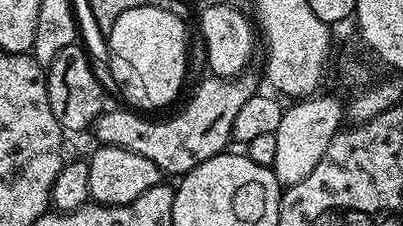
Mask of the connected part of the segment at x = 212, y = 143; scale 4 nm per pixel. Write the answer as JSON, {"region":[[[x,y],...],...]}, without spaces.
{"region":[[[244,73],[235,76],[233,79],[220,79],[218,77],[200,79],[199,84],[190,92],[191,100],[188,101],[187,108],[180,115],[175,115],[172,119],[163,119],[160,123],[154,123],[151,119],[142,119],[139,116],[142,114],[131,109],[126,109],[127,111],[104,110],[103,114],[95,121],[93,134],[99,138],[98,142],[102,146],[129,149],[133,153],[141,153],[141,157],[149,157],[149,161],[153,161],[153,165],[157,165],[164,176],[182,177],[189,174],[197,165],[201,165],[201,161],[209,161],[209,157],[222,155],[228,150],[227,143],[232,142],[233,120],[236,119],[238,111],[241,110],[241,105],[245,105],[245,101],[249,101],[249,97],[257,94],[261,87],[260,76],[258,79],[257,76],[251,74]]]}

